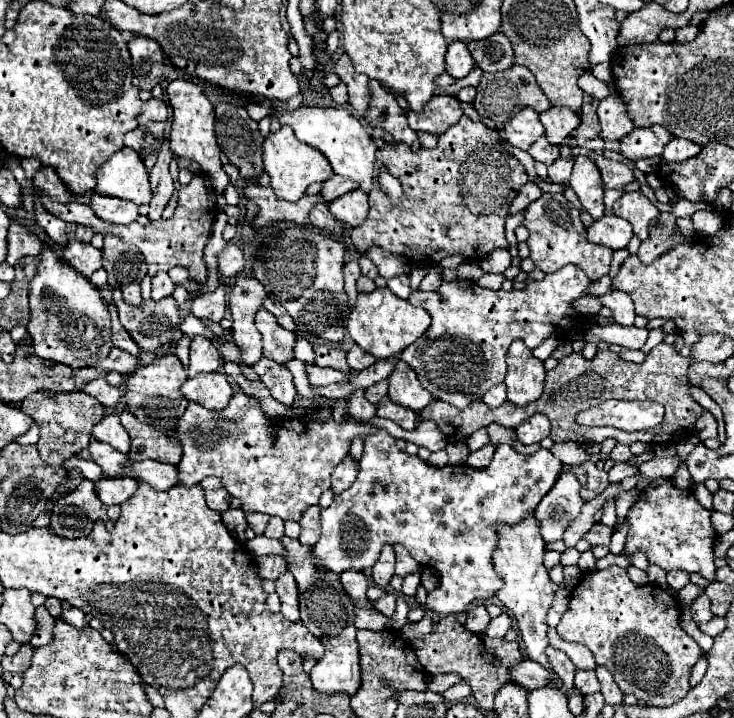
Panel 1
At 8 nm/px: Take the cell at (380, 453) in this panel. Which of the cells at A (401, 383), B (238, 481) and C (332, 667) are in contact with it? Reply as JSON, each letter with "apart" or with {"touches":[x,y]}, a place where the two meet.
{"A":"apart","B":{"touches":[370,435]},"C":{"touches":[321,566]}}

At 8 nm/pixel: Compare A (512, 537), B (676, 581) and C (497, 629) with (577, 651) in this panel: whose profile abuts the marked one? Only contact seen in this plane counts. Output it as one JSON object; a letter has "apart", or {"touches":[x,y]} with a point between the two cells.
{"A":{"touches":[547,636]},"B":"apart","C":"apart"}

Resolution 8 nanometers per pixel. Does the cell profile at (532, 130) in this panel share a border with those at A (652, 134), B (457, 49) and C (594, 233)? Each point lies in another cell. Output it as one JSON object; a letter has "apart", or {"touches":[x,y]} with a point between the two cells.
{"A":"apart","B":"apart","C":"apart"}

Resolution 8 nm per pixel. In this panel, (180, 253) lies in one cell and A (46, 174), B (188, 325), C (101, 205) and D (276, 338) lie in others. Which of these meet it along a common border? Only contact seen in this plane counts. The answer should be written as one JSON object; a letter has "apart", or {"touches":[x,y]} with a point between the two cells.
{"A":{"touches":[51,197]},"B":"apart","C":{"touches":[108,221]},"D":"apart"}

